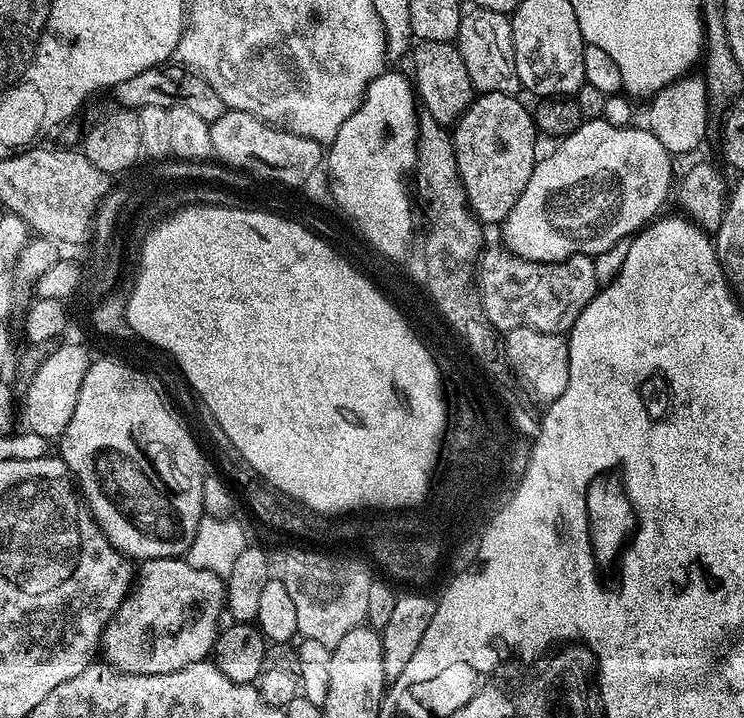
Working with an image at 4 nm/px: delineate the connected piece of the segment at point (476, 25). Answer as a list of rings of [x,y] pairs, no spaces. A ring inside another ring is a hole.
[[[469,7],[461,15],[460,29],[454,43],[456,49],[462,54],[462,62],[466,62],[466,74],[470,74],[470,82],[477,93],[510,92],[516,94],[521,91],[518,66],[514,62],[512,21],[505,13]]]

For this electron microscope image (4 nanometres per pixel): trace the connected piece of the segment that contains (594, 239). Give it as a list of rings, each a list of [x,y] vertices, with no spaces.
[[[603,118],[599,120],[585,119],[584,124],[578,126],[578,130],[574,130],[574,134],[563,137],[557,144],[560,145],[545,160],[544,157],[537,159],[534,170],[530,174],[530,182],[526,186],[526,190],[522,190],[522,198],[518,198],[518,202],[514,202],[514,210],[510,210],[510,214],[504,220],[502,225],[504,240],[502,240],[502,244],[509,252],[513,252],[514,255],[522,256],[527,260],[546,262],[547,264],[553,264],[571,256],[591,256],[595,258],[598,254],[613,248],[618,241],[628,240],[629,237],[639,232],[641,228],[651,224],[653,220],[661,215],[662,209],[660,207],[667,202],[668,191],[671,188],[673,191],[674,188],[674,176],[672,180],[674,156],[668,152],[666,146],[647,127],[636,128],[636,126],[629,126],[619,128],[618,126],[612,126],[610,122]]]

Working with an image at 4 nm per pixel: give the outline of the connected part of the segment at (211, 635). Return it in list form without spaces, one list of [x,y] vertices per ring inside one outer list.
[[[158,558],[157,560],[145,560],[139,565],[138,571],[134,576],[134,583],[129,591],[128,597],[118,606],[114,618],[106,626],[104,638],[102,641],[102,656],[107,663],[118,669],[120,672],[129,672],[130,674],[170,674],[182,670],[199,660],[209,659],[213,651],[218,635],[216,623],[220,620],[220,611],[223,613],[226,608],[226,584],[221,577],[216,576],[210,570],[201,568],[192,568],[184,558]]]

